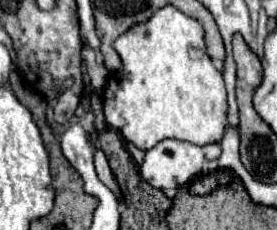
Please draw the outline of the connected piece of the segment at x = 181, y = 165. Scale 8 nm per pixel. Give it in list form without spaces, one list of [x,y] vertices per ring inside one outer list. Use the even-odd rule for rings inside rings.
[[[163,140],[157,146],[153,146],[151,150],[147,150],[145,162],[141,164],[139,172],[141,172],[143,180],[147,184],[151,184],[153,188],[159,188],[159,190],[177,188],[177,186],[185,186],[193,176],[197,176],[203,170],[203,166],[209,160],[215,160],[219,154],[221,154],[221,146],[219,144],[195,146],[195,144],[181,142],[181,140]]]

